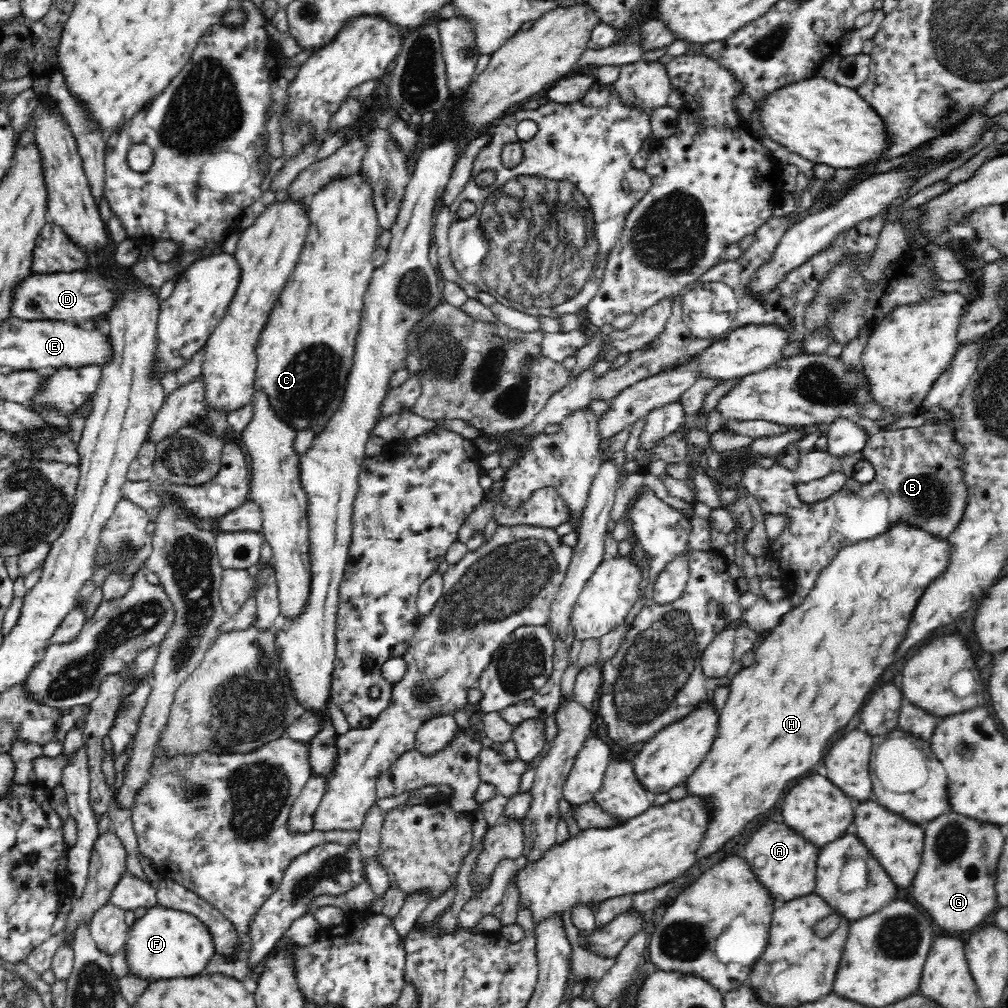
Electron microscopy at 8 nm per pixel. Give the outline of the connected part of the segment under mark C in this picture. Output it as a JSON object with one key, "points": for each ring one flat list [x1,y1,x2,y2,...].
{"points":[[362,166,354,176,328,180,305,201,304,213,308,215,304,246,256,345,258,370,255,391,264,389,276,415,289,422,296,431,314,429,320,433,338,410,345,392,345,383,353,364,355,338,360,328,364,292,376,269,374,252,382,228,377,219,371,182,362,171]]}

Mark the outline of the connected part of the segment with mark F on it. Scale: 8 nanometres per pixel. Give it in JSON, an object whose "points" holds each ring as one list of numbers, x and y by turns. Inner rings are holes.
{"points":[[160,904,148,909,146,916,136,919,127,932,124,948,129,972,148,982,203,974,217,953,213,935,200,919]]}

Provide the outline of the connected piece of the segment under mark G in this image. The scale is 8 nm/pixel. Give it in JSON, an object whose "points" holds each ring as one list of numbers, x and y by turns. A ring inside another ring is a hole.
{"points":[[956,812,942,814,925,824,924,856,912,884,912,896,920,908,928,910,928,915,940,928,952,932,976,928,996,910,994,870,1002,854,1004,836,998,826,978,822,976,818,966,818],[980,850,986,852,988,866,984,866]]}

